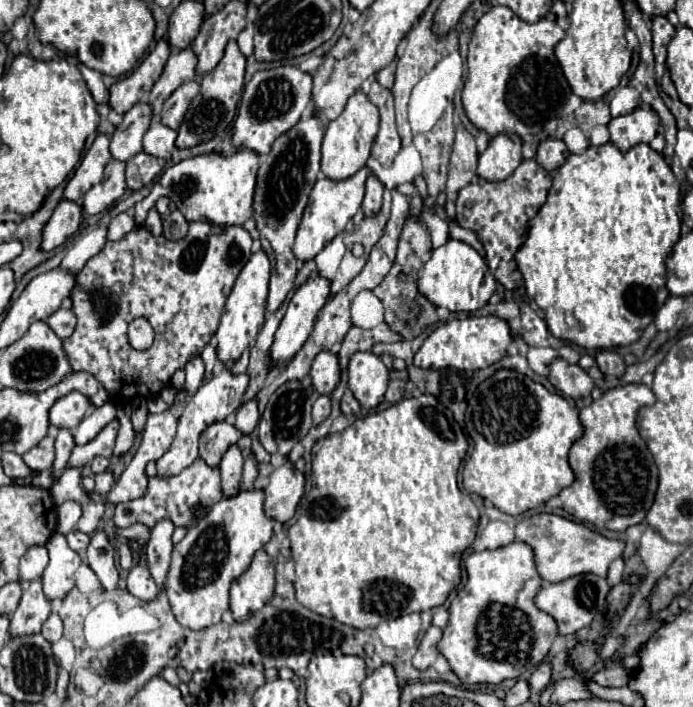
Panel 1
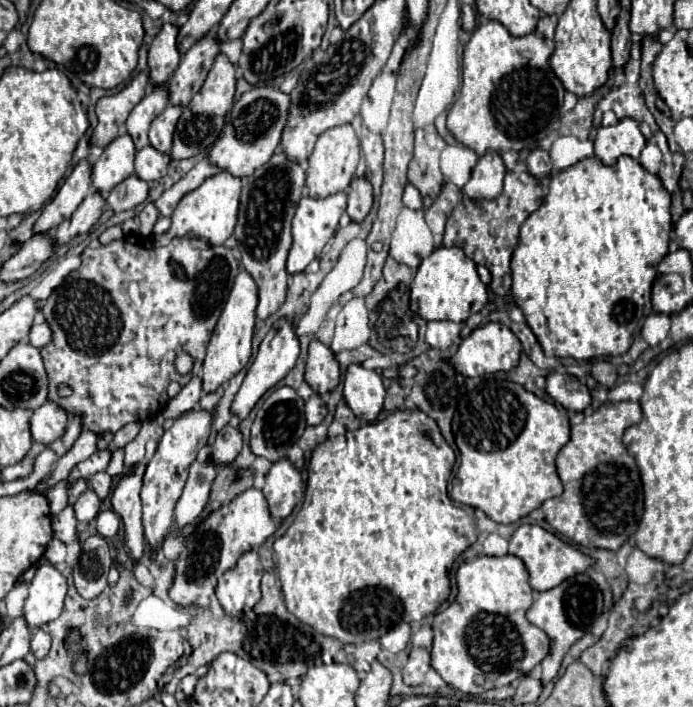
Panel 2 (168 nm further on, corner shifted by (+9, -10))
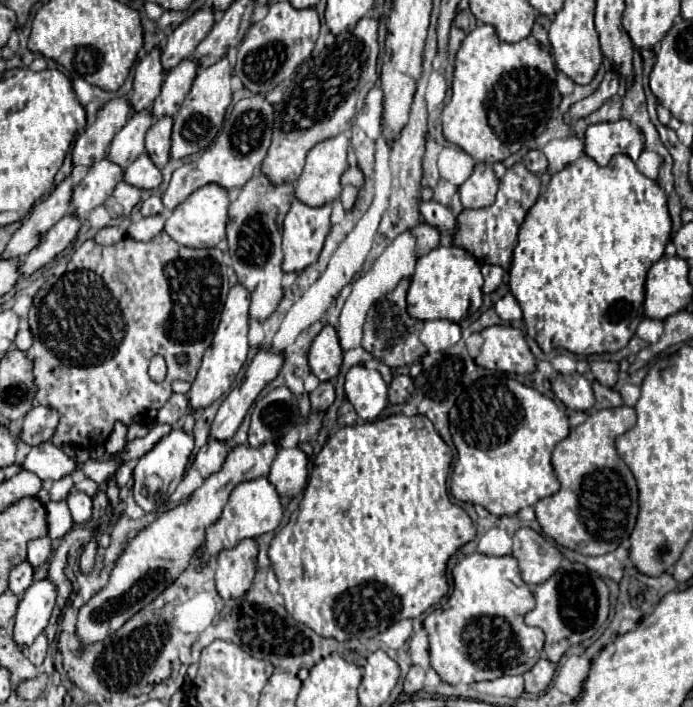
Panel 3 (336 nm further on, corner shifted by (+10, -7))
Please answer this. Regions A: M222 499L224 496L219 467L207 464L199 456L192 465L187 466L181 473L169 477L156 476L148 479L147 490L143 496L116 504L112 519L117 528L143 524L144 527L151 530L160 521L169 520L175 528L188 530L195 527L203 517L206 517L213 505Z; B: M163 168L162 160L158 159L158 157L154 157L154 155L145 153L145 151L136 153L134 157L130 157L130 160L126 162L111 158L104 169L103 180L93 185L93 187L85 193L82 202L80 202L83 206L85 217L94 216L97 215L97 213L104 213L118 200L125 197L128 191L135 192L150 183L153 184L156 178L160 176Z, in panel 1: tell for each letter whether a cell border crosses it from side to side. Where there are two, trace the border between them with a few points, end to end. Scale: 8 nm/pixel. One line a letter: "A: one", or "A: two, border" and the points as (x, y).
A: one
B: two, border (126, 162), (125, 184), (127, 191)

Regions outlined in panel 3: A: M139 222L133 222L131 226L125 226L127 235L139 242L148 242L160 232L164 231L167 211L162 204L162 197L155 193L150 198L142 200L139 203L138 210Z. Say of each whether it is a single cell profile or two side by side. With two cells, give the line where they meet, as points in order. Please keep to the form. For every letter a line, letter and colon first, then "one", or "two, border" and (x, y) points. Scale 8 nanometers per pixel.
A: two, border (166, 213), (152, 215), (139, 216)

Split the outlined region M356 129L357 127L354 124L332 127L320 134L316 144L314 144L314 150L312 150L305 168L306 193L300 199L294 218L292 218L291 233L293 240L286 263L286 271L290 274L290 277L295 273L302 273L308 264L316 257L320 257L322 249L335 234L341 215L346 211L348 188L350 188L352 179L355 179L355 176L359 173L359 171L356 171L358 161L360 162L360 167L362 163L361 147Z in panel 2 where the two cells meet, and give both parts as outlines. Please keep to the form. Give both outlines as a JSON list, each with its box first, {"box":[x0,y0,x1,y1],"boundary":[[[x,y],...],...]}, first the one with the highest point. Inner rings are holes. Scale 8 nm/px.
[{"box":[305,124,362,199],"boundary":[[[345,124],[327,129],[319,135],[305,168],[305,194],[307,196],[313,199],[324,199],[329,195],[348,192],[352,179],[355,179],[359,173],[356,171],[358,161],[360,167],[362,163],[361,147],[356,129],[354,124]]]},{"box":[286,192,347,275],"boundary":[[[347,192],[329,195],[324,199],[313,199],[304,194],[297,205],[292,218],[292,245],[288,254],[286,271],[292,275],[302,273],[316,257],[320,257],[322,249],[333,237],[338,227],[341,215],[347,208]]]}]

